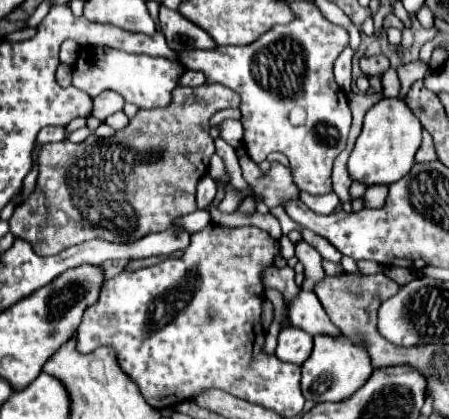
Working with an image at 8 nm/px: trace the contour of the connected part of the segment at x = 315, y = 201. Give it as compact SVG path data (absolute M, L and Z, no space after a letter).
M301 192L299 200L303 200L311 210L335 210L339 204L339 198L335 192L331 192L327 196L311 196L311 194Z

